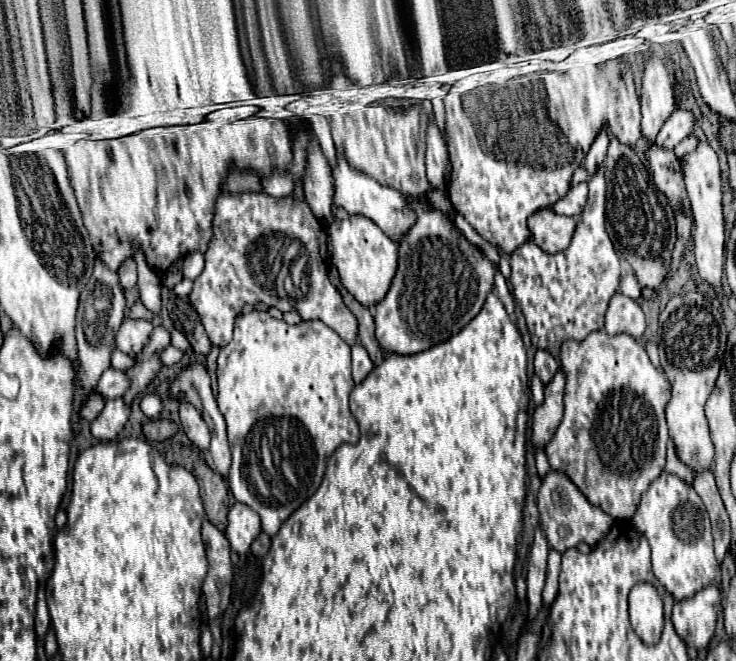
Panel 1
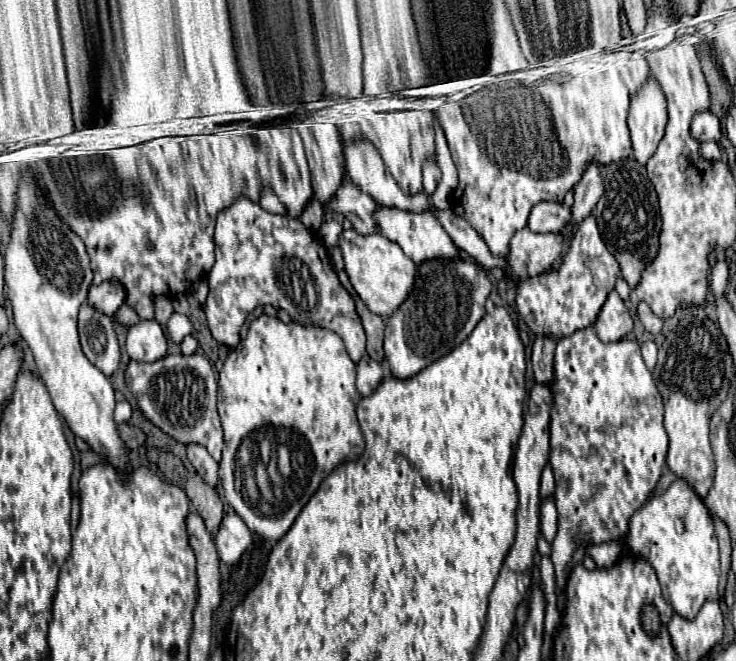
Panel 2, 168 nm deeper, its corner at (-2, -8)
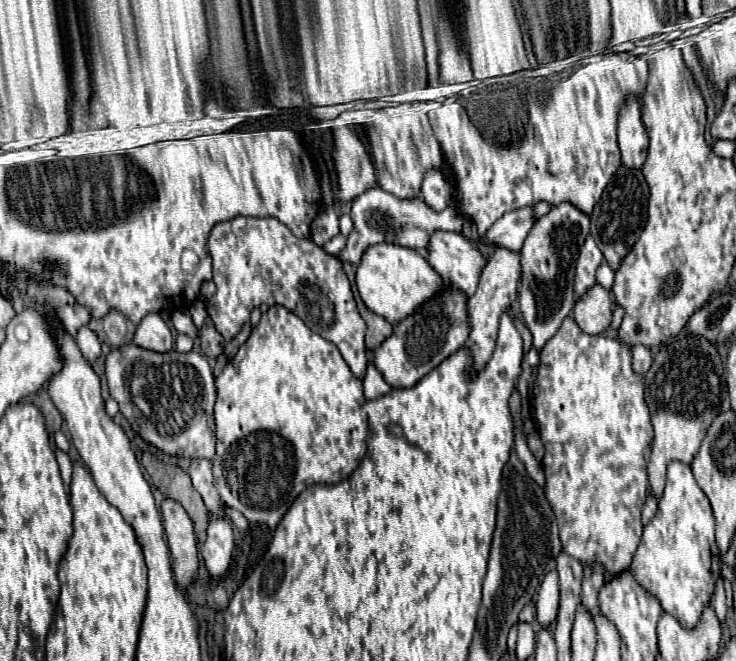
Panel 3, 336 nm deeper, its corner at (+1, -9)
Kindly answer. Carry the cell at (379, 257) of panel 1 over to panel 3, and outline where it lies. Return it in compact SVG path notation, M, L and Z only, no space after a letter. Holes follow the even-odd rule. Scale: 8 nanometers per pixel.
M379 243L371 245L363 251L361 263L355 271L355 283L357 291L367 305L369 311L385 317L389 323L401 321L401 317L407 317L421 305L421 301L427 301L437 293L437 289L443 289L443 279L429 269L429 263L425 257L421 257L415 249L393 245L393 243Z

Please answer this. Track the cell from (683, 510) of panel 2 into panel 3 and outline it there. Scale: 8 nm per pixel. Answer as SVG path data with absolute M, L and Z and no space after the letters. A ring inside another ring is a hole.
M673 461L667 469L667 485L659 499L659 509L643 527L643 537L629 571L641 581L641 587L649 589L649 593L661 601L663 611L673 615L683 629L693 629L697 625L715 587L715 571L711 571L711 547L715 539L713 525L715 519L709 499L699 489L691 469Z

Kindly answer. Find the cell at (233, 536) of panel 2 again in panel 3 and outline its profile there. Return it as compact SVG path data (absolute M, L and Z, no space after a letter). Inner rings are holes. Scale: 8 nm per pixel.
M227 517L211 519L207 529L207 541L203 543L203 559L213 577L219 577L227 571L235 549L233 523Z

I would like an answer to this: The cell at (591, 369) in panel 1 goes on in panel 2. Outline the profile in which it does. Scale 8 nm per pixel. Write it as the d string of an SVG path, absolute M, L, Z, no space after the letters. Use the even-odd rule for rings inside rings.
M582 328L572 336L564 336L554 350L554 378L548 382L548 388L552 392L550 464L556 478L554 500L560 514L558 534L552 540L552 562L560 590L566 586L564 568L580 544L602 544L628 536L628 520L646 502L660 480L666 464L668 436L662 426L662 398L642 360L636 340L622 338L604 344L592 328Z

